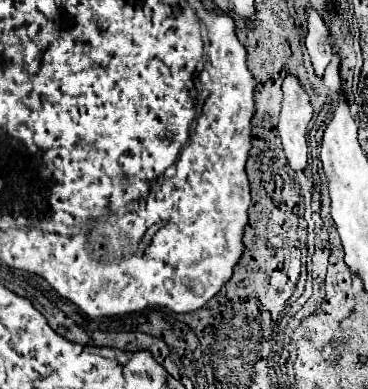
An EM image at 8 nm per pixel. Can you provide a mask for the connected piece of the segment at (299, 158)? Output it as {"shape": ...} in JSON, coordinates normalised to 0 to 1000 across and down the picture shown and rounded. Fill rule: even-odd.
{"shape":[[[777,193],[766,213],[766,290],[755,316],[755,342],[766,357],[772,393],[799,440],[821,440],[832,429],[832,321],[848,306],[842,244],[826,234],[821,213],[799,193]]]}

